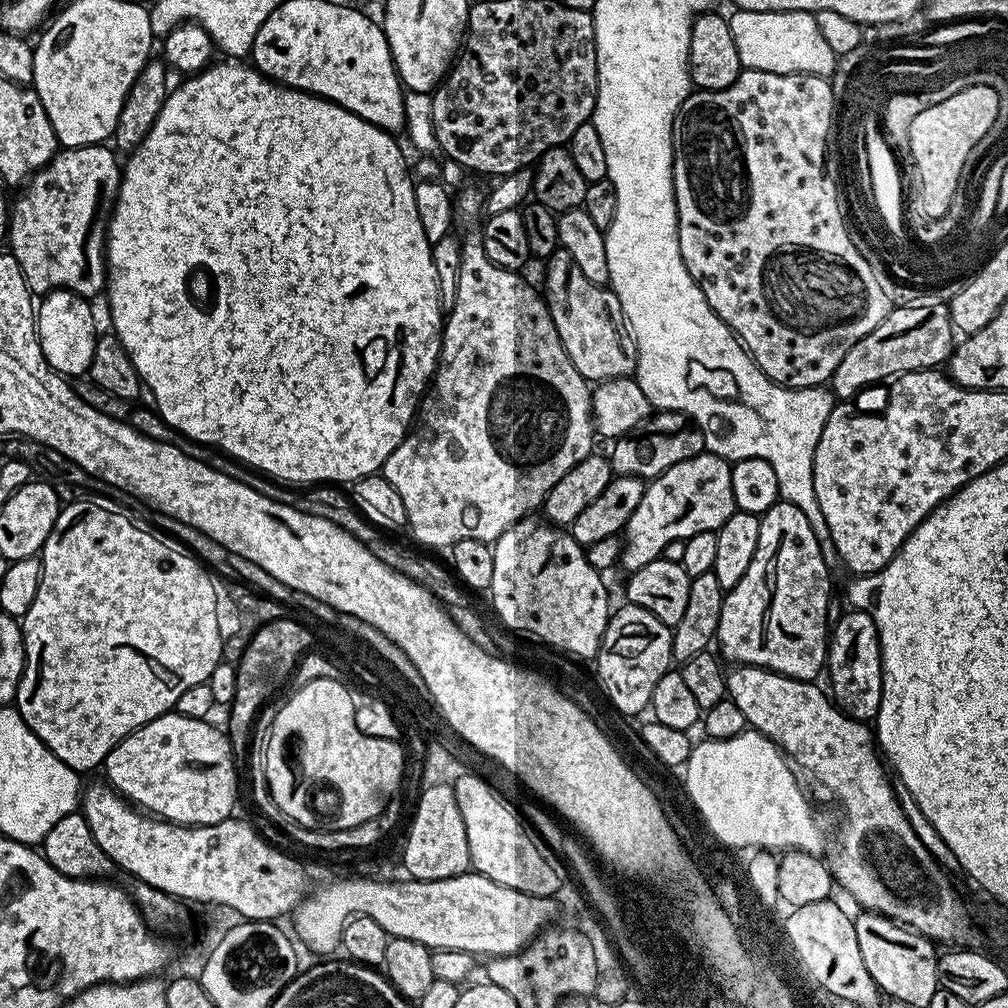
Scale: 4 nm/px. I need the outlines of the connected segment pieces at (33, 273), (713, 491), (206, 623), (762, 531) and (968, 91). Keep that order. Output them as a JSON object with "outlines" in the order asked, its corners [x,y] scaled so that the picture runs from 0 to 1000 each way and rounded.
{"outlines":[[[[106,142],[102,143],[86,143],[85,145],[77,145],[76,147],[61,146],[53,155],[52,160],[45,167],[40,167],[33,175],[19,188],[20,195],[12,202],[12,215],[8,218],[8,242],[10,252],[18,260],[18,264],[24,273],[24,279],[29,290],[33,292],[47,292],[56,290],[59,286],[63,286],[66,290],[72,290],[84,296],[92,296],[104,289],[105,286],[105,231],[109,221],[107,215],[107,205],[111,201],[116,201],[119,192],[119,181],[121,178],[120,160],[115,160],[116,152],[110,146],[107,148]]],[[[699,446],[642,477],[637,498],[633,498],[633,506],[625,510],[617,529],[618,548],[614,559],[619,562],[620,568],[632,567],[641,562],[641,558],[656,555],[665,538],[683,536],[693,528],[713,526],[720,514],[731,507],[728,485],[724,482],[725,469],[726,460],[723,457]]],[[[75,496],[72,500],[64,499],[58,510],[58,518],[54,518],[54,526],[50,526],[50,534],[46,534],[44,543],[38,549],[40,558],[40,576],[38,577],[38,589],[34,589],[34,601],[30,601],[30,605],[26,605],[26,609],[22,613],[22,622],[24,624],[24,668],[18,677],[18,685],[14,701],[20,706],[20,711],[26,716],[26,720],[30,720],[30,724],[34,724],[34,728],[38,733],[47,740],[54,749],[62,752],[62,756],[65,756],[65,760],[69,760],[73,765],[80,768],[86,768],[90,762],[98,763],[103,757],[103,753],[109,748],[109,744],[113,744],[113,740],[117,740],[117,736],[121,736],[121,732],[125,732],[133,724],[137,724],[145,716],[149,716],[153,712],[163,709],[164,706],[170,706],[174,703],[177,692],[181,692],[181,688],[188,685],[188,681],[196,681],[197,679],[206,678],[208,669],[212,669],[212,661],[216,661],[220,657],[222,650],[223,628],[218,628],[218,603],[214,600],[214,579],[209,575],[207,564],[191,549],[182,548],[180,544],[169,542],[165,538],[161,538],[156,534],[150,523],[134,520],[129,513],[123,508],[118,508],[115,504],[110,504],[107,500],[98,500],[95,496]]],[[[773,495],[764,506],[757,508],[752,526],[752,546],[748,546],[748,554],[744,554],[744,563],[740,569],[736,569],[736,577],[718,589],[716,613],[712,613],[709,633],[713,650],[719,656],[727,655],[725,658],[730,661],[747,659],[749,663],[762,663],[773,671],[809,676],[810,670],[818,666],[823,634],[821,598],[825,595],[825,575],[821,572],[819,557],[812,535],[808,534],[807,523],[791,502]]],[[[962,84],[937,101],[915,109],[900,125],[901,151],[913,178],[913,198],[917,201],[918,215],[939,215],[944,210],[948,189],[957,178],[955,166],[962,156],[962,149],[977,136],[990,115],[990,93],[980,84]]]]}

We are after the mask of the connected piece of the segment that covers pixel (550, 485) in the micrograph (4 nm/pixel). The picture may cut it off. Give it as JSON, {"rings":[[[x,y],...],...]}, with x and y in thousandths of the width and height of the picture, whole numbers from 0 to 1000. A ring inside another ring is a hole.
{"rings":[[[460,187],[455,191],[454,189],[450,194],[450,214],[460,226],[464,226],[458,233],[456,238],[456,247],[458,248],[458,260],[456,261],[456,271],[454,272],[454,288],[452,289],[452,295],[450,296],[450,304],[443,307],[442,316],[438,326],[438,336],[437,338],[437,357],[433,360],[433,369],[429,372],[428,378],[425,382],[424,389],[421,390],[417,404],[413,407],[413,412],[409,418],[409,423],[401,433],[401,438],[394,442],[391,446],[391,450],[387,450],[387,454],[383,454],[381,463],[379,465],[379,471],[385,475],[387,482],[391,482],[391,486],[395,486],[395,490],[399,490],[399,499],[403,502],[403,514],[405,515],[404,527],[409,528],[409,532],[417,540],[422,540],[425,544],[440,544],[440,546],[447,545],[448,541],[458,538],[459,536],[473,536],[479,540],[488,540],[491,538],[498,529],[502,526],[506,526],[506,522],[510,522],[510,518],[520,515],[521,512],[531,509],[533,505],[537,503],[542,494],[542,490],[546,490],[546,486],[550,486],[550,481],[556,477],[563,468],[569,466],[569,462],[573,462],[573,458],[577,458],[577,454],[588,451],[589,444],[587,444],[587,433],[589,434],[589,422],[587,420],[587,390],[585,388],[584,378],[577,375],[577,371],[573,371],[573,367],[569,367],[569,359],[565,359],[565,355],[562,351],[562,347],[558,343],[558,339],[554,335],[554,327],[550,323],[550,315],[546,312],[544,307],[543,297],[535,289],[532,290],[519,278],[519,273],[516,270],[508,270],[504,266],[494,264],[490,260],[486,260],[486,256],[482,252],[482,244],[480,243],[480,232],[475,225],[473,225],[474,219],[477,217],[478,211],[482,206],[482,194],[479,189],[475,190],[472,187]]]}

